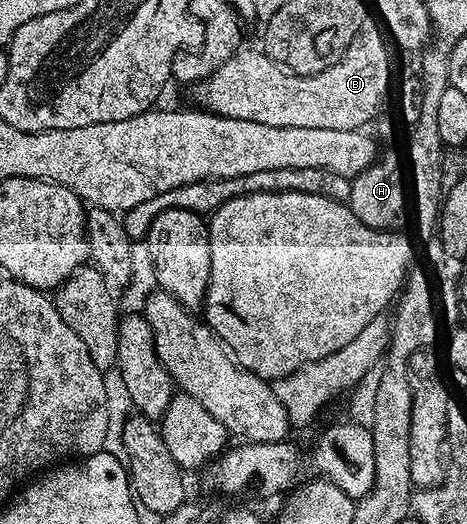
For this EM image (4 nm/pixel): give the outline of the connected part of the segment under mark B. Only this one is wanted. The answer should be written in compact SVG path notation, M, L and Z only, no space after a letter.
M363 21L342 56L329 68L325 68L325 72L316 74L294 74L292 70L274 62L262 49L240 48L232 58L225 60L225 64L221 64L209 77L198 83L198 105L211 114L220 114L233 120L253 120L257 124L269 124L273 128L358 130L366 127L366 122L378 112L379 105L391 86L391 50L387 47L388 35L384 27L378 21L375 22Z

